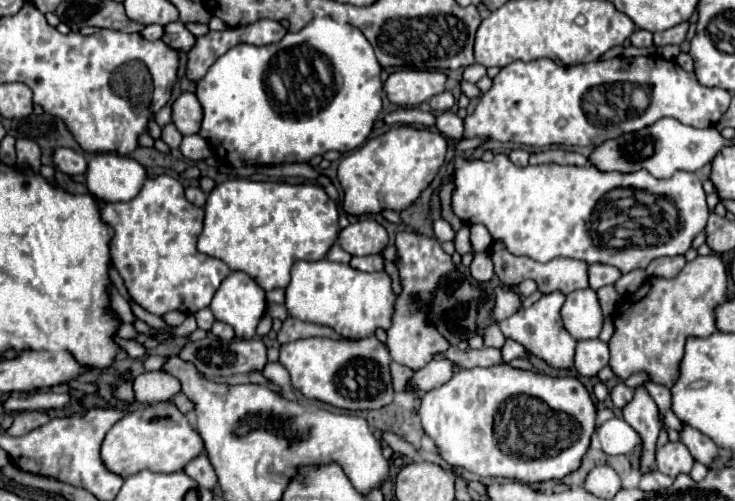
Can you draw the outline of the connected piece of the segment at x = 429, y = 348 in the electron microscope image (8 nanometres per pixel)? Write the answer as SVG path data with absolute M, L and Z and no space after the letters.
M400 232L396 236L396 248L400 258L398 270L402 278L402 292L398 294L396 312L388 330L388 350L394 362L404 364L412 370L420 370L432 360L432 354L436 354L436 350L446 350L450 346L446 338L440 338L440 334L436 334L436 330L428 326L428 302L432 300L438 280L452 272L456 266L436 238L420 236L416 232Z

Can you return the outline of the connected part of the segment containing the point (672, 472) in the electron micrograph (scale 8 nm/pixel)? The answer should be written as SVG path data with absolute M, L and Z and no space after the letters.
M680 440L668 442L656 452L656 468L672 478L676 478L678 474L688 474L692 470L692 464L694 458Z

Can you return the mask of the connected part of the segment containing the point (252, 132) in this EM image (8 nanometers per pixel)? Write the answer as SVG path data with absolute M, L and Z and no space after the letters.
M316 18L314 22L310 22L306 28L302 28L300 32L288 32L278 44L270 44L270 46L252 46L252 44L238 44L238 46L234 46L234 48L230 48L226 54L222 54L210 68L208 68L208 72L198 80L198 88L196 88L196 98L200 100L200 104L202 104L202 108L204 108L204 120L202 120L202 128L200 128L200 136L204 138L204 140L208 140L208 144L214 148L214 154L216 154L216 158L220 160L220 162L224 162L224 164L228 164L228 166L234 166L234 168L240 168L240 166L250 166L250 164L292 164L292 162L306 162L306 160L310 160L312 156L316 156L316 154L324 154L324 152L328 152L328 150L336 150L336 152L342 152L342 154L346 154L346 152L352 152L352 150L356 150L358 146L362 146L364 142L366 142L366 138L368 138L368 134L370 134L370 130L372 130L372 124L374 124L374 120L376 120L376 116L380 114L382 110L382 96L380 92L383 91L383 82L380 78L380 64L378 64L378 60L376 60L376 56L374 56L374 50L372 50L372 46L370 46L370 42L364 38L364 34L360 32L360 30L356 30L354 26L348 26L348 24L342 24L342 22L336 22L336 20L332 20L332 18Z

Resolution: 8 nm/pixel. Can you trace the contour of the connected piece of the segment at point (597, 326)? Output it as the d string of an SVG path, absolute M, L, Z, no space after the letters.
M588 288L568 294L562 306L562 320L564 320L564 328L570 332L574 340L598 338L602 332L604 316L596 292Z

